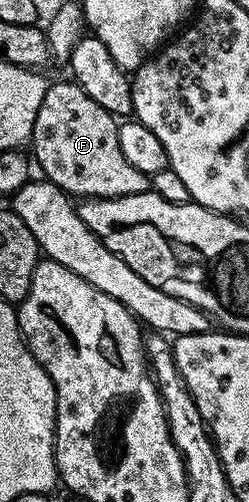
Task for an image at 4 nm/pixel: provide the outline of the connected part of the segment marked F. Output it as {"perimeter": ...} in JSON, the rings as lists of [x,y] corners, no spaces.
{"perimeter":[[[65,79],[65,81],[55,81],[53,80],[51,84],[48,86],[48,90],[46,91],[46,95],[42,99],[42,107],[38,107],[38,115],[34,119],[34,127],[32,128],[32,136],[30,138],[30,146],[32,145],[32,153],[31,156],[34,158],[36,156],[36,161],[38,164],[40,164],[40,169],[45,178],[47,180],[53,181],[57,187],[60,189],[63,189],[65,193],[71,195],[73,198],[76,199],[91,199],[94,197],[125,197],[126,195],[134,195],[135,193],[147,193],[150,189],[150,177],[149,174],[143,173],[142,171],[138,171],[138,167],[133,167],[130,162],[127,161],[126,155],[122,155],[122,147],[118,147],[118,121],[117,118],[112,116],[112,113],[110,111],[106,111],[106,107],[98,107],[98,103],[94,103],[94,99],[90,99],[90,95],[86,95],[86,91],[82,91],[82,87],[80,85],[77,85],[75,81],[71,79]]]}

